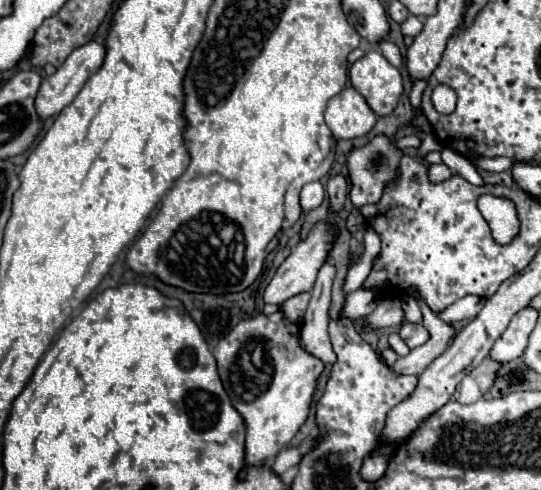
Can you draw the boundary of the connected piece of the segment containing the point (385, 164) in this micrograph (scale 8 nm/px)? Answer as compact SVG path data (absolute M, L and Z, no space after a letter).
M375 136L369 144L349 152L347 156L347 166L349 166L349 180L351 180L351 192L349 198L351 202L361 208L367 204L377 204L383 196L385 184L389 180L393 180L397 176L399 170L399 160L403 156L403 150L397 150L391 140L387 140L385 136Z

